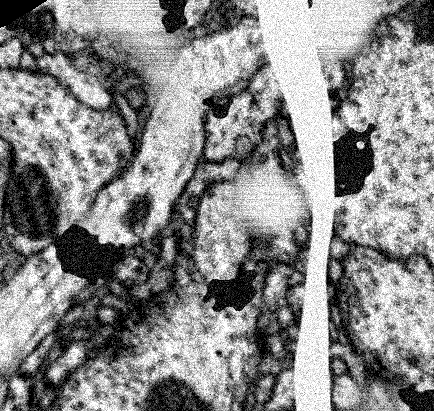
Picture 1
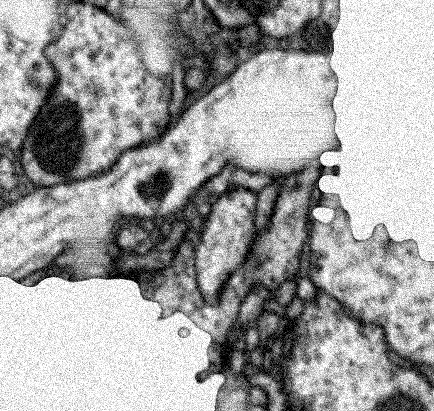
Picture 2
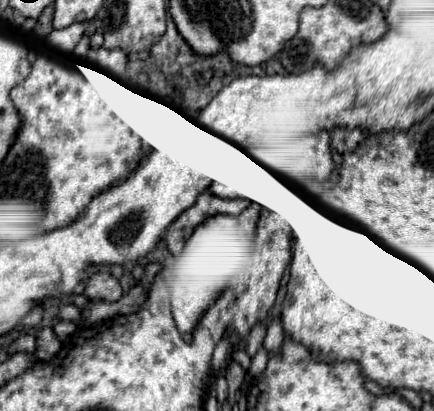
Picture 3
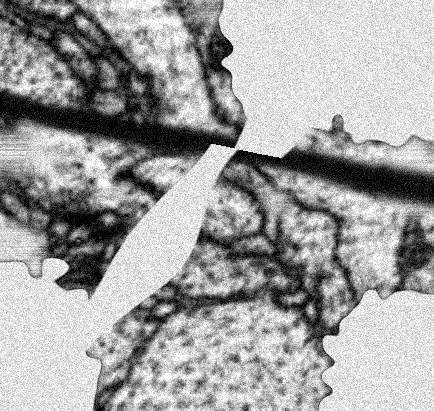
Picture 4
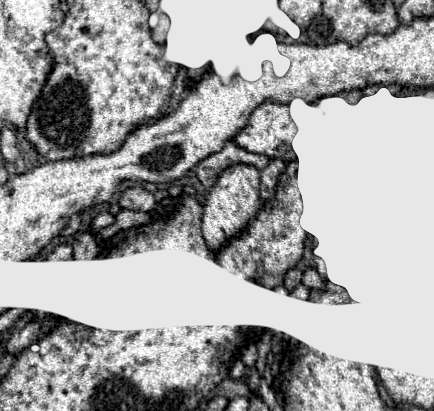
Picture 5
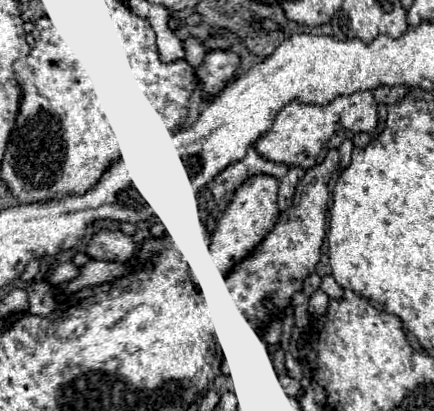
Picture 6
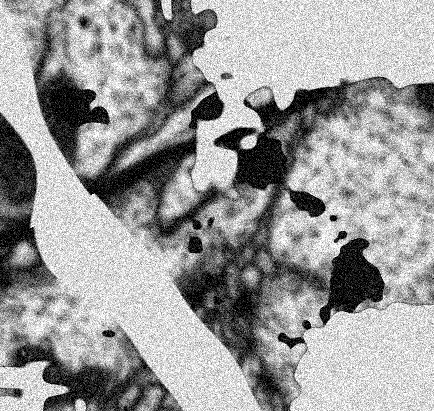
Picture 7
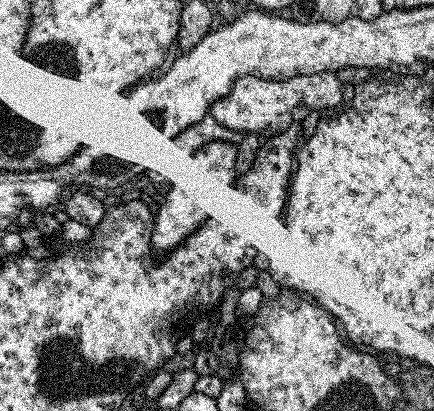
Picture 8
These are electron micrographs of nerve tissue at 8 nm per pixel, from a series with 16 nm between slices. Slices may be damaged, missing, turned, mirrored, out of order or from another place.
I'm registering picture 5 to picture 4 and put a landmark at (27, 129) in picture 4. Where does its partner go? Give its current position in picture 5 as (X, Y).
(158, 388)

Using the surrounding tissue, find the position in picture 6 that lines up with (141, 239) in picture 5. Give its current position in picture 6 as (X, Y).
(116, 296)

